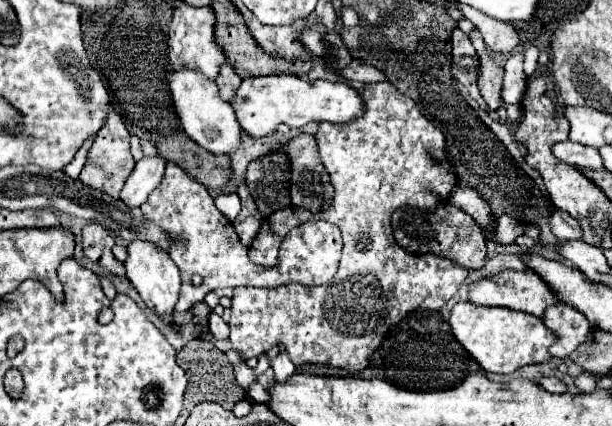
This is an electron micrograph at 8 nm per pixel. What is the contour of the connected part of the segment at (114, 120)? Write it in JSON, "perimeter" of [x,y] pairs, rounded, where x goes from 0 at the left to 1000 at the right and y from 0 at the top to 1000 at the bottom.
{"perimeter":[[[178,263],[172,291],[165,296],[165,310],[158,310],[155,338],[145,352],[145,376],[129,418],[136,418],[136,427],[142,427],[142,437],[162,441],[178,460],[194,465],[201,427],[214,408],[217,390],[221,390],[221,376],[211,357],[211,305],[204,300],[201,277],[191,263]]]}

